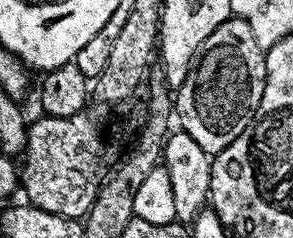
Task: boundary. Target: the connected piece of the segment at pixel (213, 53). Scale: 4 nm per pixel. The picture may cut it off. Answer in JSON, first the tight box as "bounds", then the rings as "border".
{"bounds":[175,18,265,154],"border":[[[240,18],[224,20],[212,34],[199,46],[199,50],[193,55],[191,66],[187,70],[187,78],[175,89],[175,116],[181,119],[180,131],[188,134],[195,140],[203,151],[216,154],[235,138],[243,129],[249,127],[254,116],[257,115],[257,107],[263,98],[265,89],[265,52],[262,45],[258,44],[253,31],[247,22]]]}

